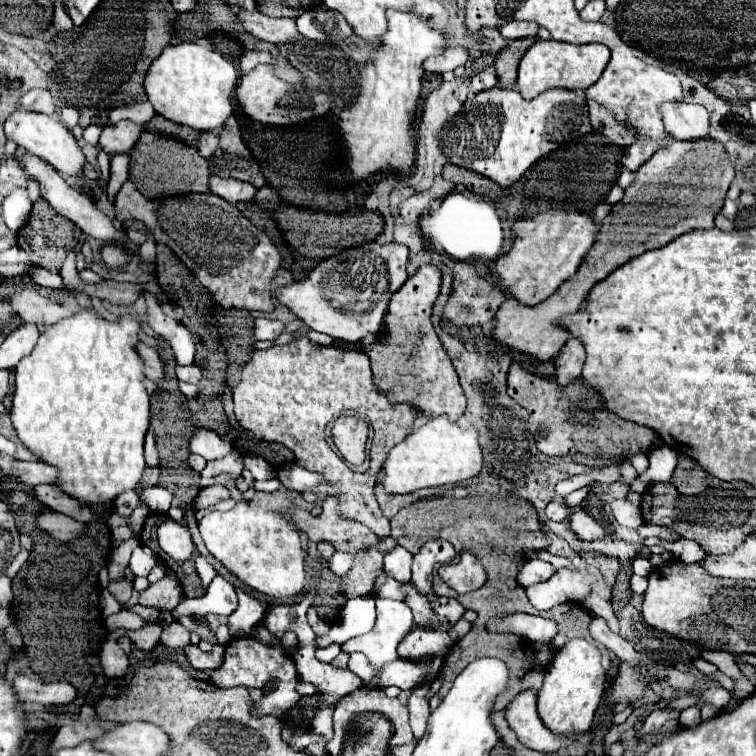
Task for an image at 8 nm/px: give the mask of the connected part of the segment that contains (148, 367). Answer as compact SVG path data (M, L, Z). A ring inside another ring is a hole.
M141 343L141 345L139 345L139 353L141 353L143 359L145 359L145 375L147 375L153 383L161 385L161 383L165 381L165 369L163 369L163 361L161 361L161 357L157 355L157 351L155 351L153 347L147 347L145 343Z

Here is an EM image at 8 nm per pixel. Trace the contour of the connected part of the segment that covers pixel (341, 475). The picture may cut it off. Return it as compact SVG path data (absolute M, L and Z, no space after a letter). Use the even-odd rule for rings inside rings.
M299 329L299 333L301 337L287 345L273 345L253 353L253 359L243 367L239 385L233 389L235 417L239 425L251 431L257 439L277 441L289 447L295 453L297 465L305 467L307 471L317 471L325 475L327 481L339 485L337 491L329 485L307 491L305 499L309 503L337 493L341 501L341 515L345 519L361 521L383 539L389 535L389 519L383 517L379 509L379 503L373 495L373 485L379 479L391 447L407 437L419 413L409 403L389 403L387 395L377 389L369 367L369 357L363 351L341 349L333 345L323 347L311 343L305 337L305 329ZM347 411L369 419L375 431L371 445L371 465L365 473L347 471L347 465L339 463L339 457L325 439L327 423L335 421Z

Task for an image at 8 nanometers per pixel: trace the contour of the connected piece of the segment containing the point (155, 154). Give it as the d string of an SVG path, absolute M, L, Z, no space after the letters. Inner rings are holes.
M145 131L137 141L137 147L129 153L131 169L129 181L149 199L179 195L179 193L207 193L209 191L209 163L197 153L197 149L185 145L183 141L155 135Z

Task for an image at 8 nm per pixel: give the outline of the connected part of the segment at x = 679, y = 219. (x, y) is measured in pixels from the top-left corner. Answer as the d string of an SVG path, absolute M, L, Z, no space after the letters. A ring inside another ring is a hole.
M711 137L673 141L669 147L653 153L653 157L639 167L637 179L625 189L623 199L615 203L611 213L603 219L601 233L577 273L535 307L527 307L513 297L505 299L495 315L497 325L493 337L503 345L535 355L543 361L555 357L571 337L559 319L579 311L589 291L629 259L659 249L691 229L711 229L733 177L735 165L725 145Z

